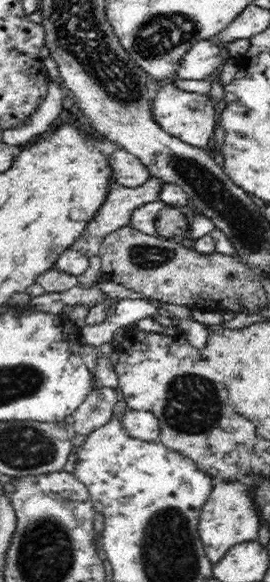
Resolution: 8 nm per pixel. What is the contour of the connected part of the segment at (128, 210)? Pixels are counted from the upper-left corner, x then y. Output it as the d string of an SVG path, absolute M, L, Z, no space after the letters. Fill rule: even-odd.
M152 176L149 177L143 185L134 188L118 184L115 181L109 185L109 193L107 193L105 203L99 207L98 213L93 217L93 220L87 224L85 231L81 233L79 239L70 245L73 251L80 251L85 257L88 257L89 267L87 271L77 276L79 286L83 289L89 289L89 287L98 285L99 274L102 272L99 254L99 244L102 242L102 239L112 231L117 231L122 227L129 226L131 224L131 215L133 215L133 211L135 211L137 207L141 207L141 205L151 203L152 201L159 201L161 186L164 183L165 181L162 181L162 179Z

